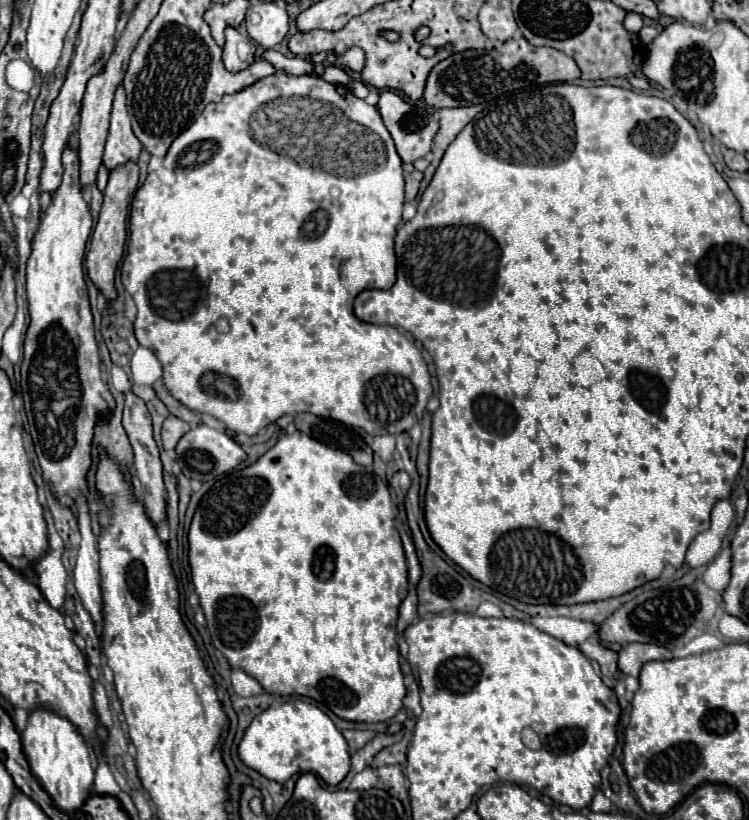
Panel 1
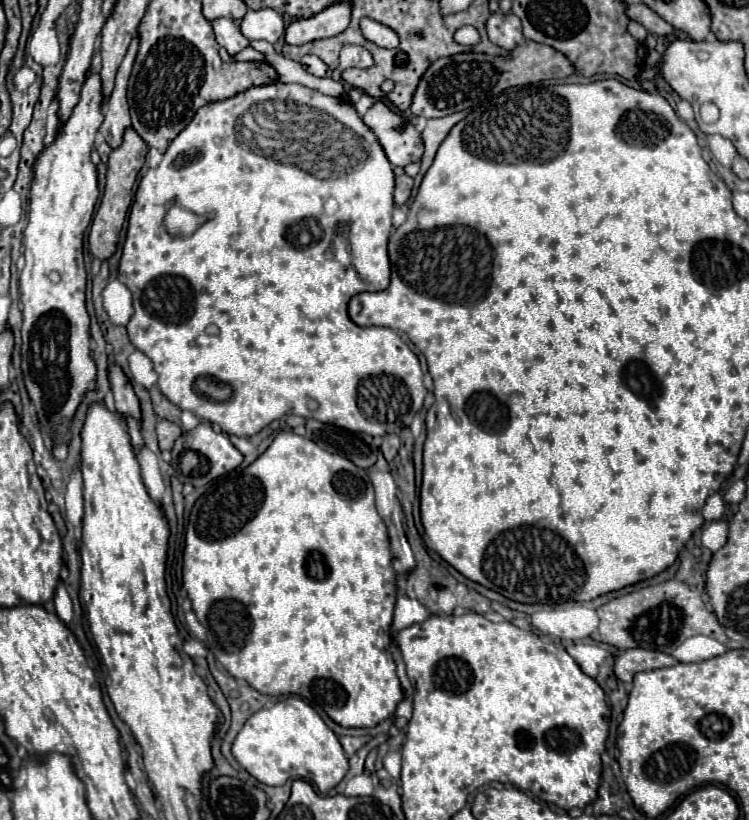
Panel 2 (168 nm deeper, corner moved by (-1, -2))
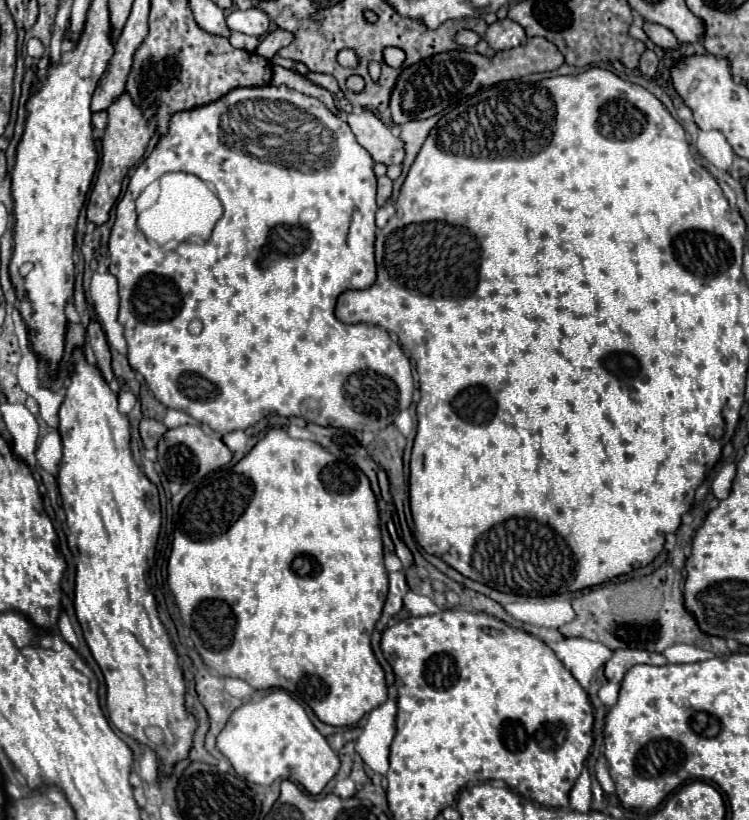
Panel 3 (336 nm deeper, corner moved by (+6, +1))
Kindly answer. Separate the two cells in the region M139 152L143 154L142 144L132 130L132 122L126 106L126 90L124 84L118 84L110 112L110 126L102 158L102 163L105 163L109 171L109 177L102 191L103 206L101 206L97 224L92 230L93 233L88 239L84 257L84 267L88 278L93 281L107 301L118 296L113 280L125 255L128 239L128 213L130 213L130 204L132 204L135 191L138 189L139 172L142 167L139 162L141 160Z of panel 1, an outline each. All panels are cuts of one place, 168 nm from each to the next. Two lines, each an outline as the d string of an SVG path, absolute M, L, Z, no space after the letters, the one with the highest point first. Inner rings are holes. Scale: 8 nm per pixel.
M118 84L110 112L110 126L102 163L111 171L126 161L141 160L139 152L143 154L142 144L132 130L126 106L126 90L124 84Z
M129 160L109 171L107 185L102 191L103 206L101 206L97 224L92 230L93 233L88 239L88 247L84 257L85 272L107 301L118 296L113 280L125 255L128 239L128 213L130 213L130 204L132 204L135 191L138 189L141 167L139 161Z

